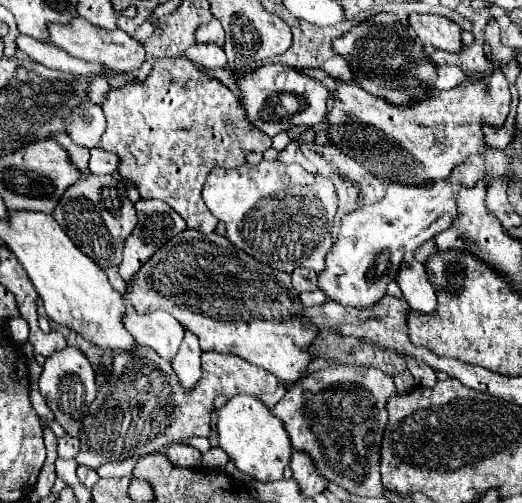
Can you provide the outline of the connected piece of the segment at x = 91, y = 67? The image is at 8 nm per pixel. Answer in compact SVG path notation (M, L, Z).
M18 34L16 36L16 46L18 50L26 52L32 60L48 66L48 68L56 68L60 72L70 72L70 74L110 74L114 76L114 70L102 68L98 64L84 64L82 60L74 60L72 56L68 56L66 52L62 52L60 48L56 48L54 44L38 44L36 40L30 40L28 36Z

